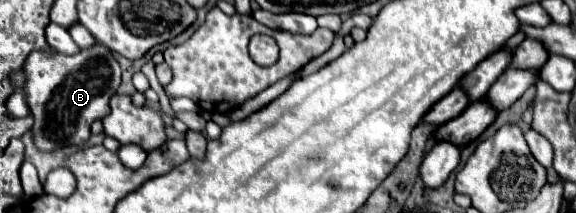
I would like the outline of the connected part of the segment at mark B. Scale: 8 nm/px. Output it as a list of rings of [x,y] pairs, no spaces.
[[[94,45],[94,49],[84,49],[72,57],[34,51],[28,55],[22,71],[24,99],[34,117],[34,145],[40,151],[84,145],[90,139],[92,121],[110,113],[108,101],[120,87],[120,65],[110,49],[102,45]]]

